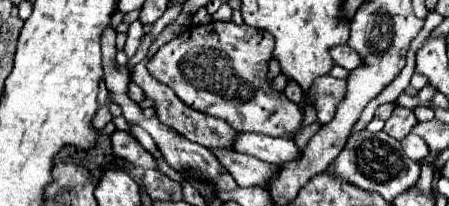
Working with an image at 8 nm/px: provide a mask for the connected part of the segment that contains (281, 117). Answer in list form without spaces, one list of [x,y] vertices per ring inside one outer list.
[[[212,20],[206,26],[190,26],[178,38],[164,44],[146,64],[146,68],[156,80],[170,86],[184,104],[198,112],[226,120],[238,132],[262,132],[268,136],[294,138],[294,134],[300,132],[302,112],[284,96],[284,92],[272,90],[272,84],[266,80],[272,50],[274,40],[270,40],[270,36],[258,36],[258,32],[254,32],[254,28],[246,24],[238,26],[234,22]]]

